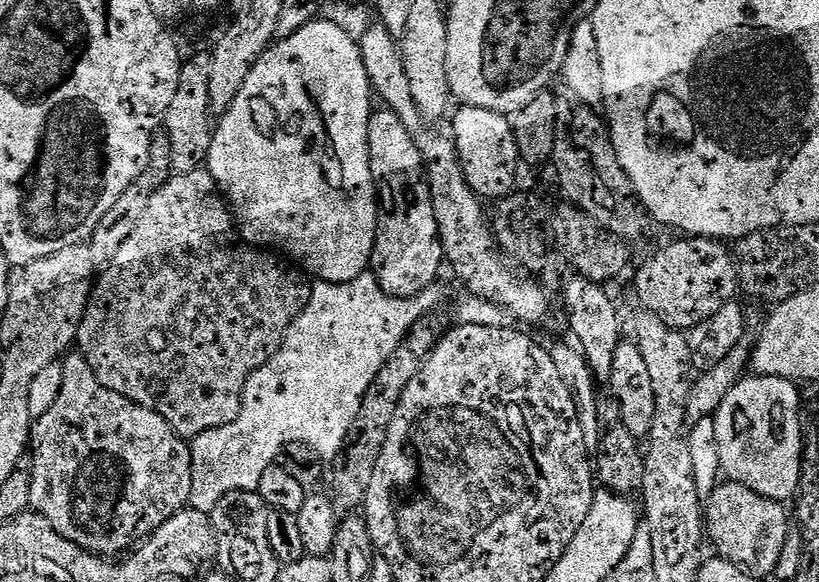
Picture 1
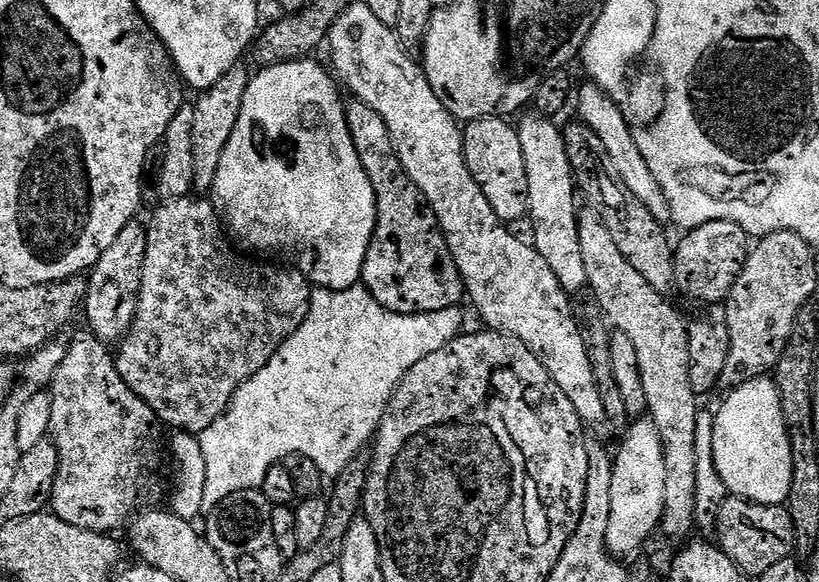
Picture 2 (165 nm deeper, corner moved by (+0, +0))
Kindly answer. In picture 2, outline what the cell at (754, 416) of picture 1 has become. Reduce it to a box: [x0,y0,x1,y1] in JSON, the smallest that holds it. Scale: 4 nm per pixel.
[714,379,792,505]

